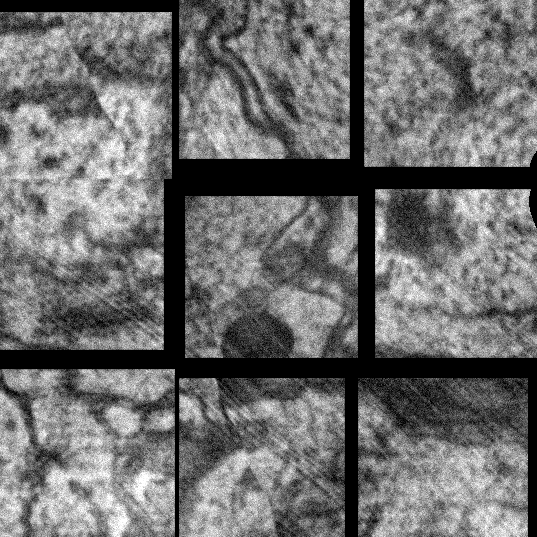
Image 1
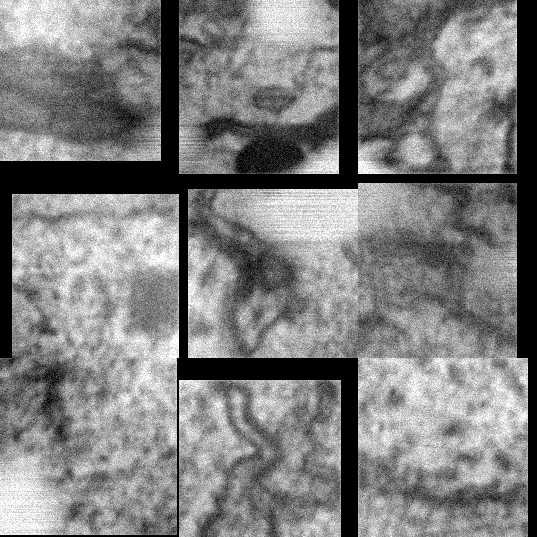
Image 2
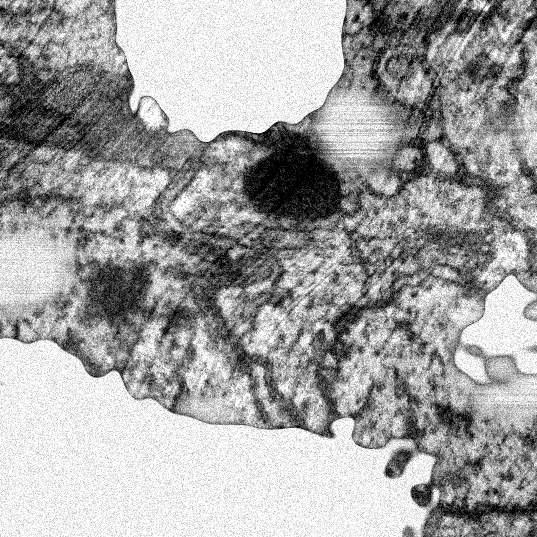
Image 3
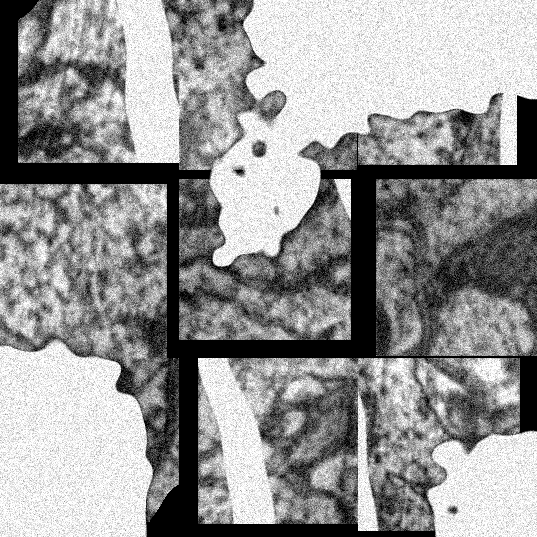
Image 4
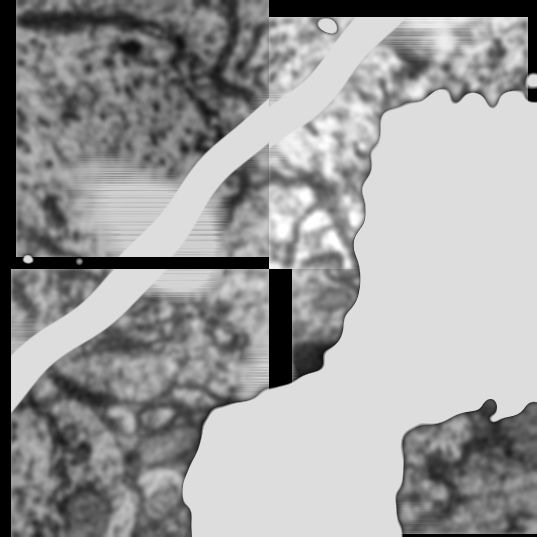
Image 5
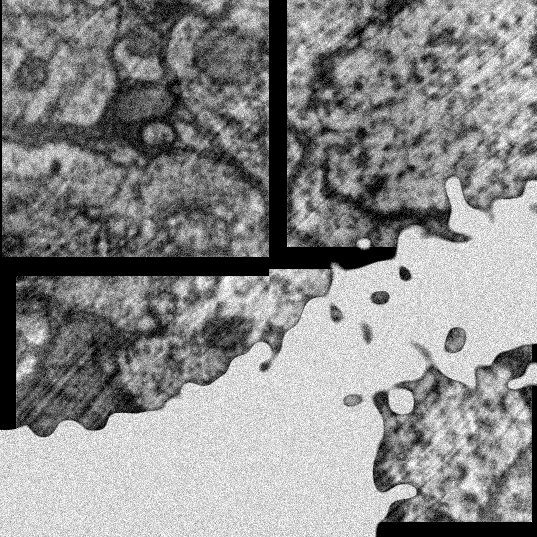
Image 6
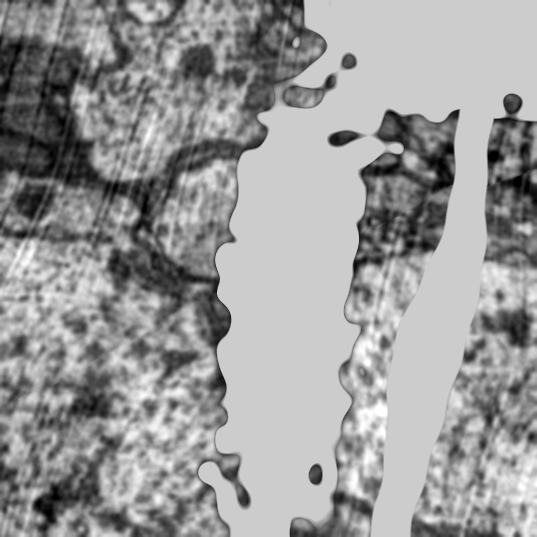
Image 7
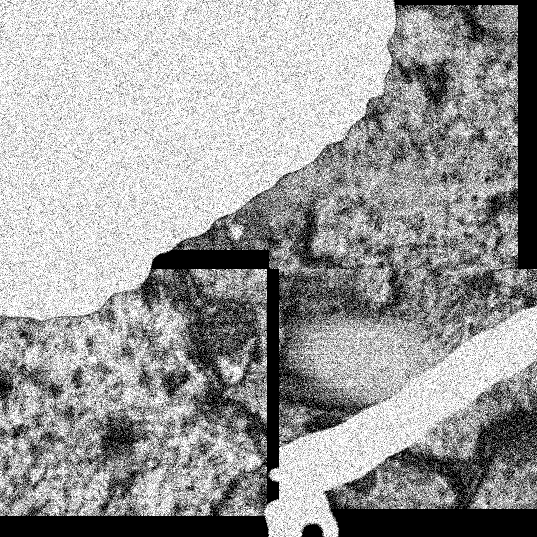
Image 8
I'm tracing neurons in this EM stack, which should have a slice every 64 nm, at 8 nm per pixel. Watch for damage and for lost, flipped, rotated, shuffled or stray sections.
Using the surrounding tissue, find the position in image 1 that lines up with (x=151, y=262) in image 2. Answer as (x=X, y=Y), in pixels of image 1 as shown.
(x=413, y=258)

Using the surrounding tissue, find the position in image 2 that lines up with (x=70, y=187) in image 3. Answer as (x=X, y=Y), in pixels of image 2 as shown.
(x=92, y=204)

